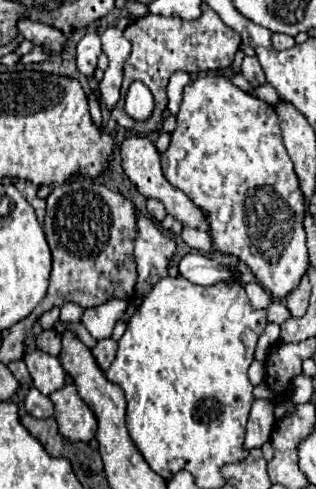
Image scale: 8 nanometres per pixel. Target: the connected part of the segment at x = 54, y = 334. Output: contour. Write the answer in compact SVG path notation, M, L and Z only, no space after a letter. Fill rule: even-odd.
M42 331L38 337L36 337L36 347L44 353L50 353L54 357L58 357L60 349L62 349L62 343L60 343L60 333L58 331Z

